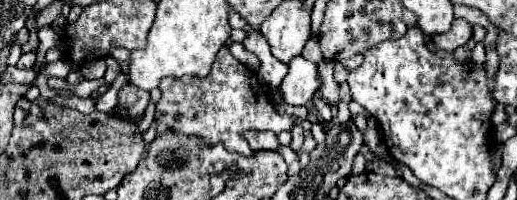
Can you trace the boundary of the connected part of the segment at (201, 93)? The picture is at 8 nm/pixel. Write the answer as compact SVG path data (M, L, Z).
M227 47L217 53L213 69L207 77L165 79L161 83L161 99L155 105L157 137L173 131L189 137L201 137L205 145L223 143L231 153L239 153L243 157L253 155L243 137L247 131L291 131L295 119L295 115L281 115L273 107L267 87L253 71L239 63Z

